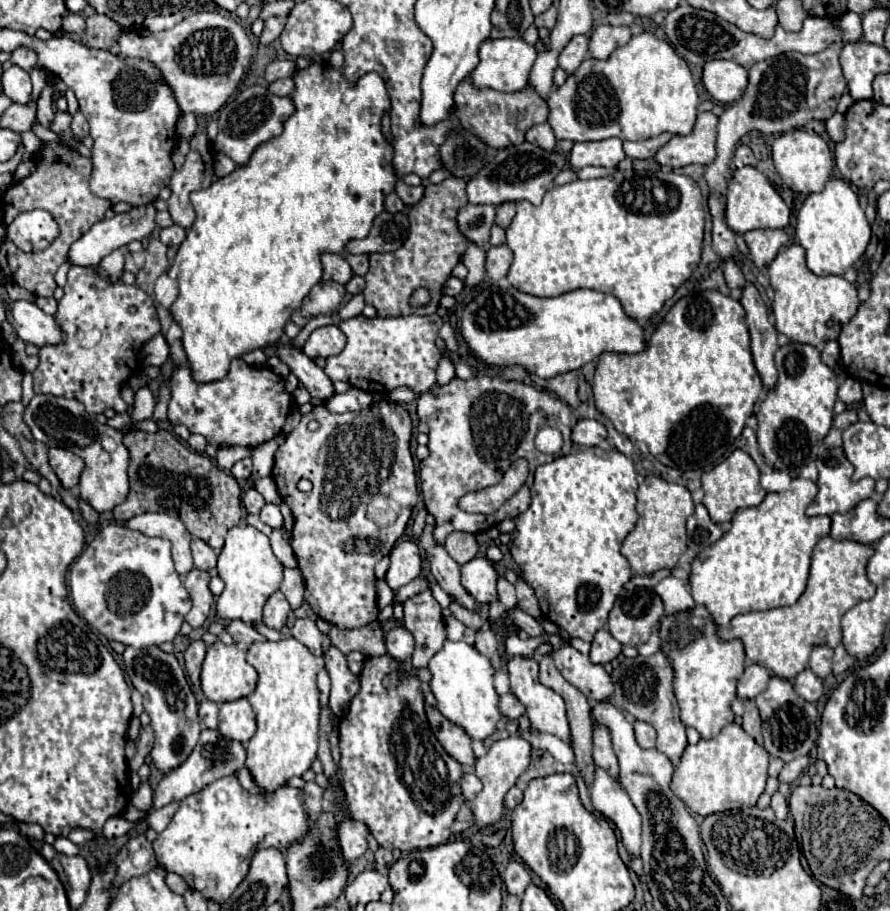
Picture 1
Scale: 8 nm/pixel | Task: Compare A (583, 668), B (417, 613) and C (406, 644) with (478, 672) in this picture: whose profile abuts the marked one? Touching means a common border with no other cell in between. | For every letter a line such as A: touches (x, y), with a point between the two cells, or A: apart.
A: apart
B: touches (436, 653)
C: apart

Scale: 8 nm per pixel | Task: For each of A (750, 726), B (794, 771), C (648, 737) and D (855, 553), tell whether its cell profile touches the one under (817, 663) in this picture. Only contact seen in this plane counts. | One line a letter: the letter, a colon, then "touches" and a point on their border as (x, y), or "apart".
A: apart
B: apart
C: apart
D: touches (814, 647)

